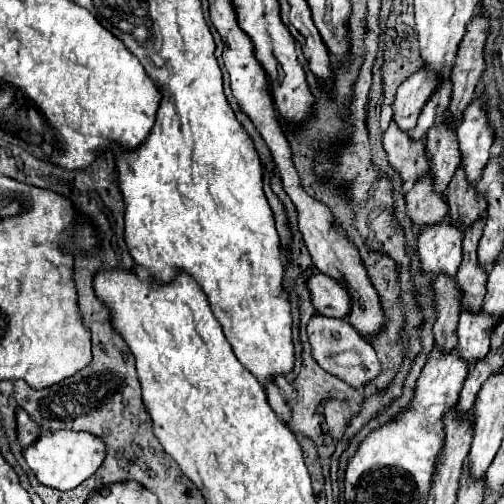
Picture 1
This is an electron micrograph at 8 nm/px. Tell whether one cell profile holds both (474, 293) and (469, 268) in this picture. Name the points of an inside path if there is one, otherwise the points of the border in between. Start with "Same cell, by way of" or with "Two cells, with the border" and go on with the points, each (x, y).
Same cell, by way of (466, 282)

